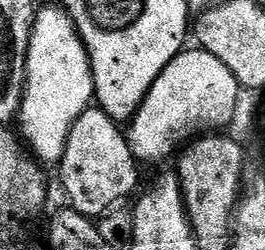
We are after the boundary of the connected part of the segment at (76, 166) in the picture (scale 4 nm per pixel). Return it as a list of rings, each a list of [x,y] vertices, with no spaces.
[[[101,107],[85,109],[68,135],[60,162],[62,189],[72,208],[91,219],[103,217],[109,209],[125,202],[126,196],[137,187],[138,168],[140,162],[130,148],[123,126]]]

